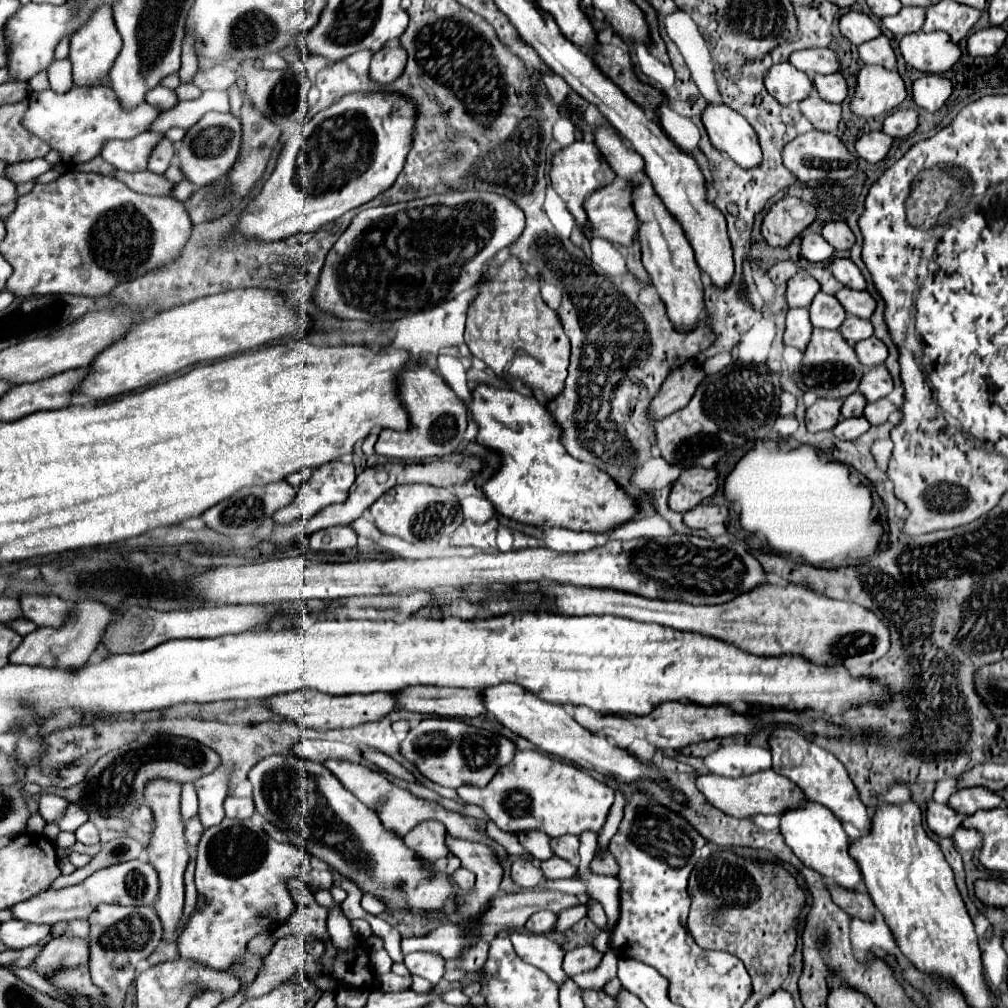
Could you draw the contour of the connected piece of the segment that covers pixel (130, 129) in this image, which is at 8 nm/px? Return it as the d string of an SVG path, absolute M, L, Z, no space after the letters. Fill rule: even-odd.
M73 86L64 94L31 93L29 109L23 117L23 125L33 135L47 141L61 153L63 163L87 163L101 153L101 147L111 139L133 139L147 131L157 117L157 107L139 103L133 111L117 105L117 95L107 86Z

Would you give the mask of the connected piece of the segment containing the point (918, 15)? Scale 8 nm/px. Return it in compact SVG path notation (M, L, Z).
M903 7L897 15L885 17L885 19L883 19L883 25L885 25L897 39L901 39L903 35L921 31L923 21L925 21L925 9L921 9L921 7Z

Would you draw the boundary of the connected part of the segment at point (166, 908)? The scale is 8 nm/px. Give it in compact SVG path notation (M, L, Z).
M155 779L155 781L147 783L147 787L145 787L145 799L155 815L155 831L153 831L151 843L149 843L149 863L159 871L159 885L161 885L153 907L163 923L165 933L171 933L181 919L183 893L185 893L183 873L189 863L187 841L183 837L183 821L181 821L181 813L179 813L179 793L181 793L181 785L173 783L173 781L165 781L165 779Z

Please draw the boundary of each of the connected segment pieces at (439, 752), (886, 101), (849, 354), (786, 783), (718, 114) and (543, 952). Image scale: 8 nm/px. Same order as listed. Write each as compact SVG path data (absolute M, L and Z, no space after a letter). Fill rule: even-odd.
M427 717L409 731L407 739L401 743L401 753L437 785L453 789L461 785L485 787L505 763L513 761L515 743L501 733L477 729L459 719Z
M865 65L857 75L857 91L851 99L851 111L855 115L875 117L897 109L905 97L907 89L897 71Z
M829 329L813 331L805 357L803 357L801 365L793 371L793 379L799 389L815 391L817 397L833 397L833 399L845 399L851 393L855 393L859 389L861 375L865 375L865 367L857 359L853 345L845 343L845 339L841 337L839 331L829 331Z
M773 769L769 771L761 771L761 773L753 773L747 777L721 777L721 775L699 775L697 777L697 789L707 797L707 801L721 809L725 815L737 817L737 819L751 819L753 815L781 815L785 811L789 811L791 807L801 807L801 803L805 801L803 791L789 781L787 777L775 773Z
M727 105L707 107L703 125L715 149L727 153L739 167L753 169L761 165L761 147L755 129L737 111Z
M517 931L509 933L509 939L515 947L515 951L531 965L543 969L553 981L559 985L565 981L565 971L563 971L563 957L565 957L565 947L545 939L545 937L529 937L529 935L517 935Z

